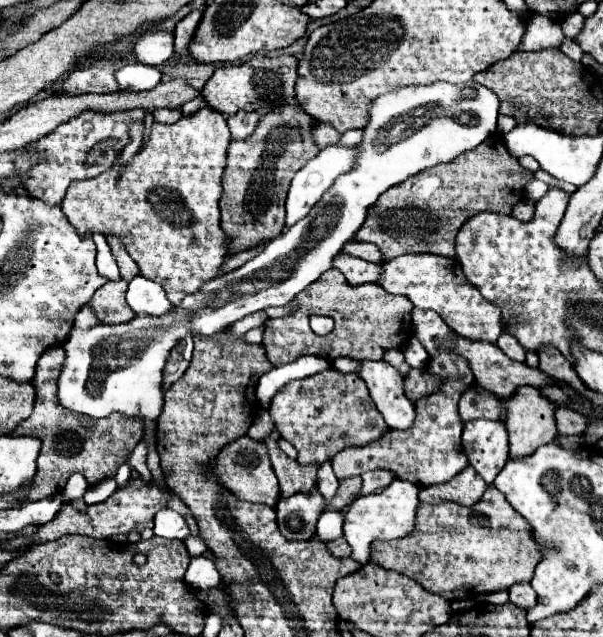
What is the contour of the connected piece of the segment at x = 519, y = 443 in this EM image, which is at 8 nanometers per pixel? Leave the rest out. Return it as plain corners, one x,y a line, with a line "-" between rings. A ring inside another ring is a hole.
520,387
510,399
508,399
508,417
506,417
506,429
510,437
510,459
524,459
524,455
532,455
536,447
550,443
554,439
556,423
554,423
554,403
550,403
542,393
534,387

